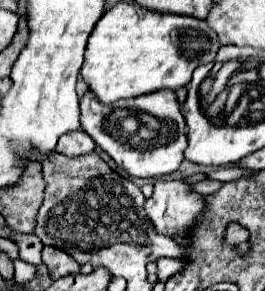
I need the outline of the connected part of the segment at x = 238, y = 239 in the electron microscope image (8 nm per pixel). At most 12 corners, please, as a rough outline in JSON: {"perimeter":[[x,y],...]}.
{"perimeter":[[230,224],[226,244],[242,244],[248,240],[248,232]]}

